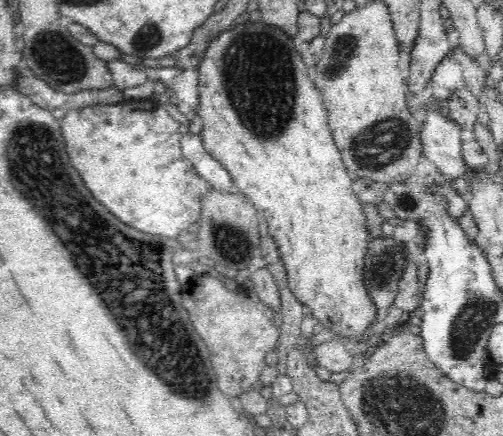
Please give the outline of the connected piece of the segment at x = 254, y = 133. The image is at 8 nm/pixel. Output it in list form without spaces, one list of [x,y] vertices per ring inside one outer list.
[[[250,21],[242,22],[242,25],[238,25],[236,29],[231,27],[228,31],[221,33],[216,39],[212,40],[212,44],[205,51],[205,56],[196,67],[199,70],[199,104],[195,113],[204,121],[200,135],[203,137],[206,151],[217,162],[220,162],[224,169],[228,170],[238,191],[244,193],[256,209],[264,211],[270,235],[276,242],[281,261],[284,262],[288,289],[300,300],[306,310],[310,310],[314,314],[318,321],[318,328],[330,329],[338,335],[336,341],[341,341],[351,348],[357,346],[359,341],[364,341],[374,335],[371,331],[371,325],[375,325],[376,315],[381,311],[372,301],[371,295],[365,287],[364,268],[365,253],[370,240],[369,227],[366,216],[363,214],[364,205],[352,190],[354,180],[348,173],[342,161],[340,150],[338,150],[338,146],[333,140],[322,94],[316,89],[315,82],[310,78],[308,79],[306,64],[300,52],[295,48],[293,40],[280,29],[259,21],[253,23],[250,23]]]

